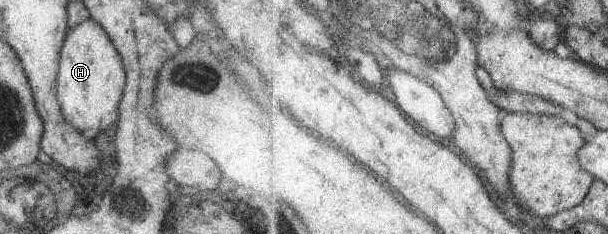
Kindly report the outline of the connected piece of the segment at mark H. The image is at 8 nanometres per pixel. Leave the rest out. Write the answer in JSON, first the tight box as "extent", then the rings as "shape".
{"extent":[56,18,125,139],"shape":[[[92,18],[67,29],[59,51],[56,95],[60,113],[66,123],[80,131],[84,139],[116,123],[118,103],[125,86],[125,69],[121,57],[106,32]]]}

